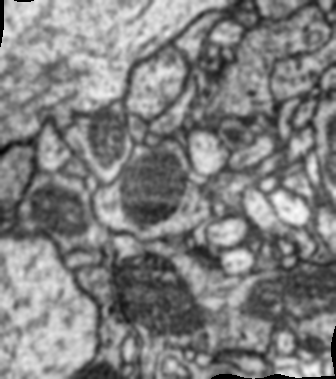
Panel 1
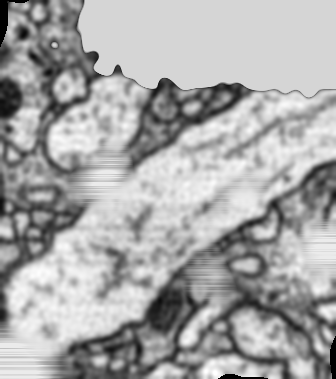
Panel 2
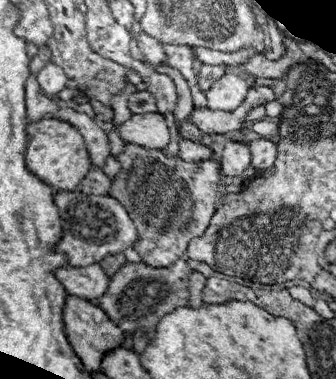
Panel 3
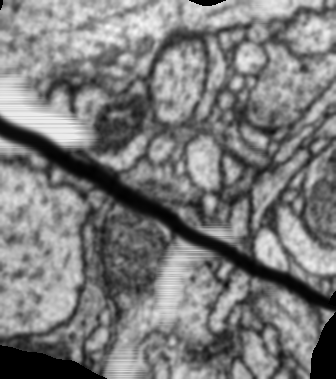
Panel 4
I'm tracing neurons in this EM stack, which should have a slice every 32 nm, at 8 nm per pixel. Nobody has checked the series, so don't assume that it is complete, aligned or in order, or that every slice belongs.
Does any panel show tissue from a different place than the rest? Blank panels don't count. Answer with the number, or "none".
2

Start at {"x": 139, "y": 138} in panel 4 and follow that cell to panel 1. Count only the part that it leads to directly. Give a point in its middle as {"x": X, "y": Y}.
{"x": 103, "y": 140}

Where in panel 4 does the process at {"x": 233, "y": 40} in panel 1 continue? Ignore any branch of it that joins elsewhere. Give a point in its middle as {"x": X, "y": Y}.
{"x": 249, "y": 58}

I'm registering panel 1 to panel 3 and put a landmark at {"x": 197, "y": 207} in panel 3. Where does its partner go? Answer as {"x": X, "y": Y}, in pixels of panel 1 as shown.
{"x": 162, "y": 221}

